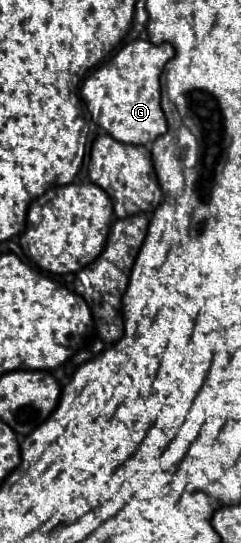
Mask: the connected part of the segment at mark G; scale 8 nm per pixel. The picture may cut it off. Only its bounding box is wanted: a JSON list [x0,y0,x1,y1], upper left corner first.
[80,41,173,145]

